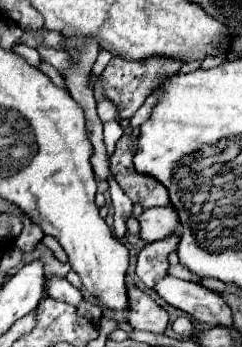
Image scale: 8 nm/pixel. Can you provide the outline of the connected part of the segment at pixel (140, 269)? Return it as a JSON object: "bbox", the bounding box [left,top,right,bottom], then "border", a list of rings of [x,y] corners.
{"bbox":[137,235,177,287],"border":[[[171,235],[161,241],[147,243],[137,255],[137,277],[147,287],[153,287],[153,281],[157,277],[167,275],[167,253],[177,249],[177,239],[177,235]]]}

